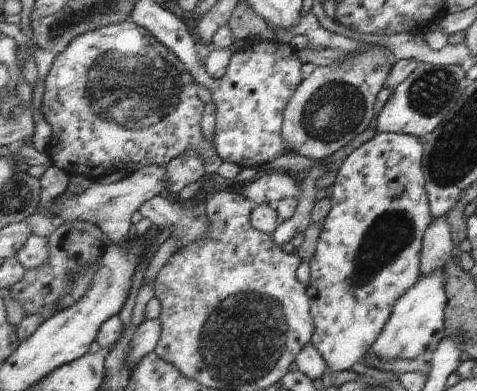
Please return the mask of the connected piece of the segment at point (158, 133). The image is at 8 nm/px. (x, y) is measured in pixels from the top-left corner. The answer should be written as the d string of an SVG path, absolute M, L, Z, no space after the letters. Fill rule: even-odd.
M129 20L106 27L99 26L97 30L83 33L75 38L62 53L55 56L45 78L45 93L40 110L45 120L51 125L51 138L46 153L56 167L62 168L70 176L81 174L93 182L97 181L100 177L115 174L115 172L128 171L129 173L134 173L143 167L151 165L165 167L173 158L183 154L185 150L196 148L204 160L206 177L210 177L219 170L219 166L223 164L224 160L216 151L215 143L213 141L207 142L205 136L203 136L203 128L201 128L201 120L203 118L201 116L205 112L205 103L197 94L198 87L199 85L195 82L193 75L186 69L185 63L181 62L181 59L168 46L165 46L156 35L151 34L149 30L143 28L140 24Z

